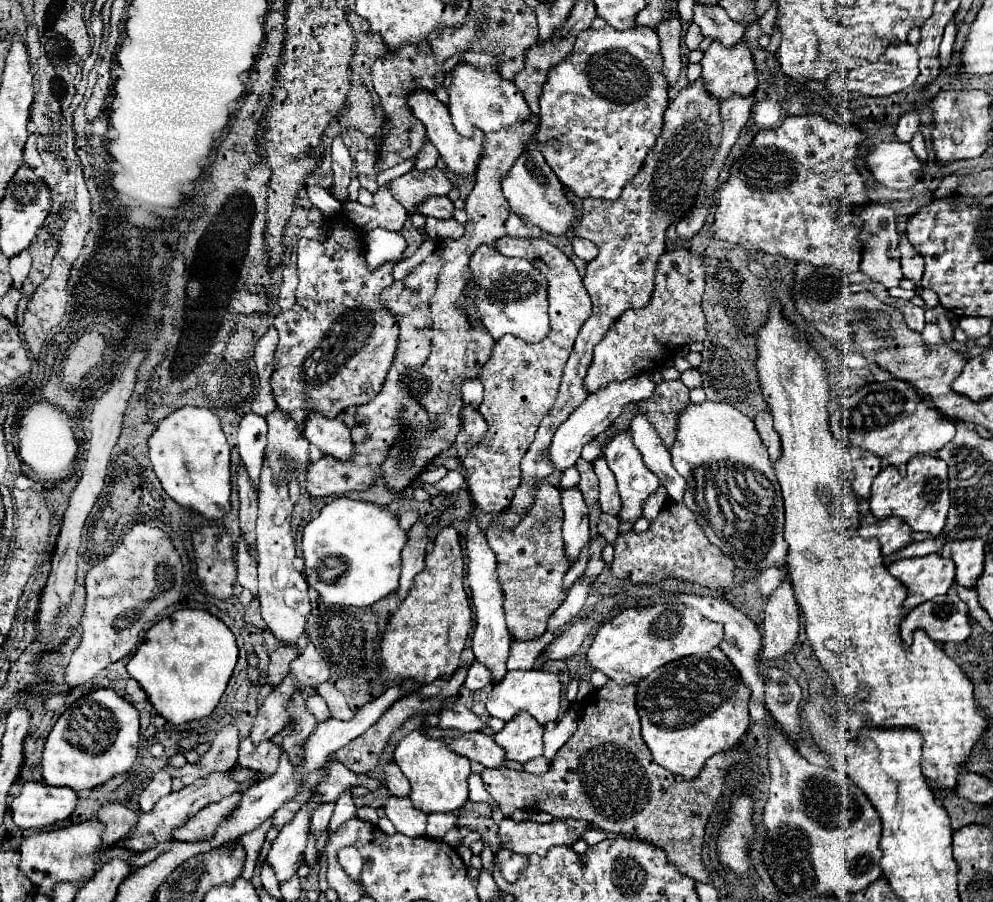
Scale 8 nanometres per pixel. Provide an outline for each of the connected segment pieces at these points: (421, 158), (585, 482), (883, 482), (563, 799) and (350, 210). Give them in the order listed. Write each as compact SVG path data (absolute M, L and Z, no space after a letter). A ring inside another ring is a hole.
M427 143L427 145L421 149L421 153L417 155L415 169L417 169L417 171L429 171L431 167L435 167L437 159L439 159L439 153L435 151L435 147L433 147L431 143Z
M579 457L577 463L575 463L575 467L577 467L579 473L581 473L579 489L583 491L585 501L587 501L587 503L597 501L597 475L595 475L595 471L593 471L593 465L587 463L587 461L583 461L583 459Z
M917 455L907 463L907 475L901 477L897 467L885 467L873 481L871 513L879 519L897 515L909 523L913 531L925 531L931 535L939 535L945 525L945 517L949 511L949 481L947 481L947 463L933 455Z
M607 681L601 689L593 689L579 703L579 727L569 737L569 741L553 757L549 771L543 775L533 775L527 771L513 771L507 767L501 769L483 769L483 783L489 795L499 803L501 813L511 817L515 809L547 811L553 817L561 819L583 819L591 825L611 831L611 833L629 833L649 839L653 845L661 847L667 853L669 863L673 863L681 875L687 875L695 881L707 883L707 871L701 861L701 847L705 839L705 825L711 815L713 805L721 797L721 783L695 777L691 781L671 775L667 769L659 767L651 759L651 751L641 739L641 725L635 707L635 685L621 685Z
M379 187L379 191L373 195L373 205L361 205L347 201L343 203L343 217L355 223L361 231L373 231L377 227L383 227L387 231L399 231L403 223L407 221L407 211L399 201L395 201L387 187Z

